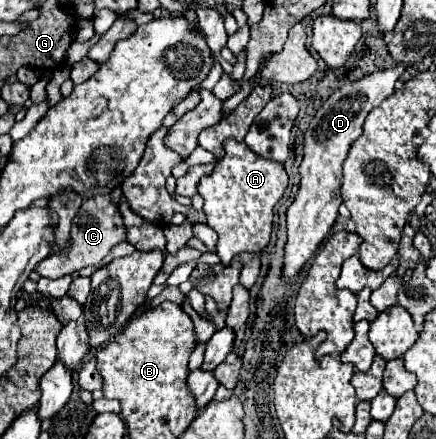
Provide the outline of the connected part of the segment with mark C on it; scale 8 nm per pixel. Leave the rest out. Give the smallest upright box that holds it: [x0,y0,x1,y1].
[36,194,126,278]

